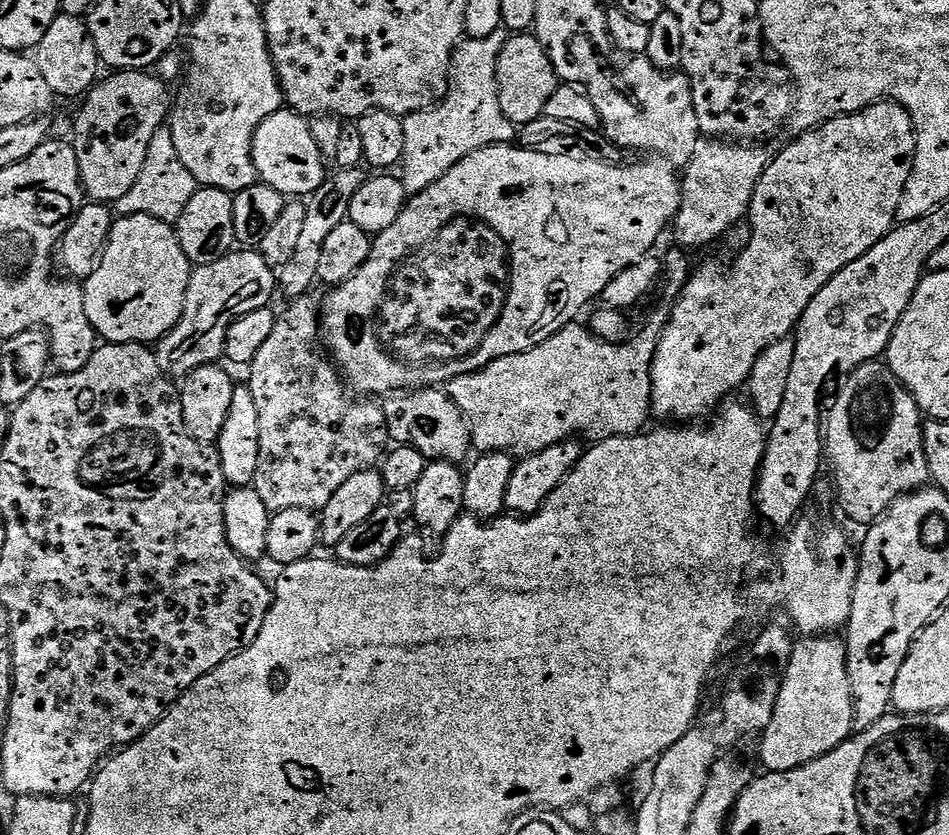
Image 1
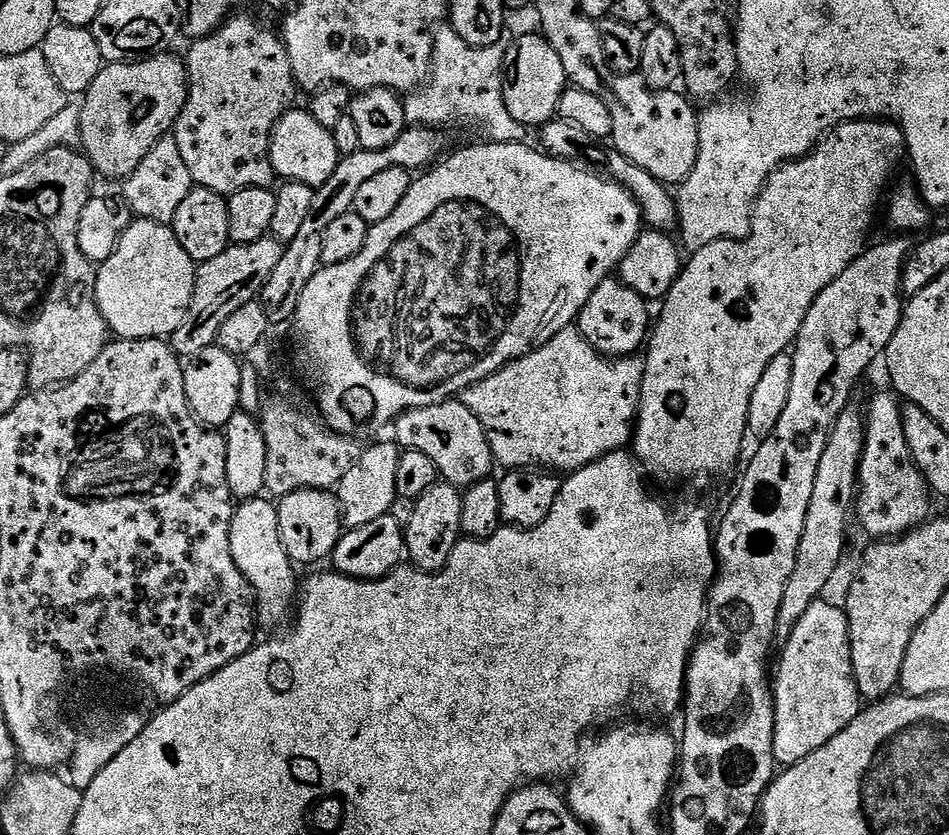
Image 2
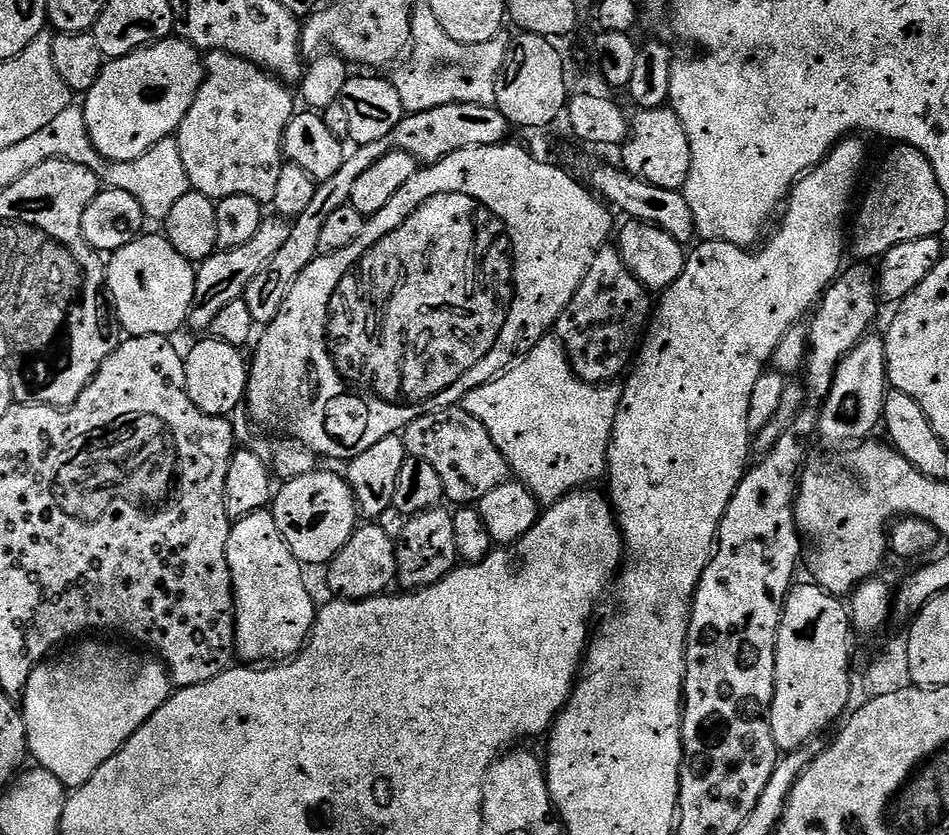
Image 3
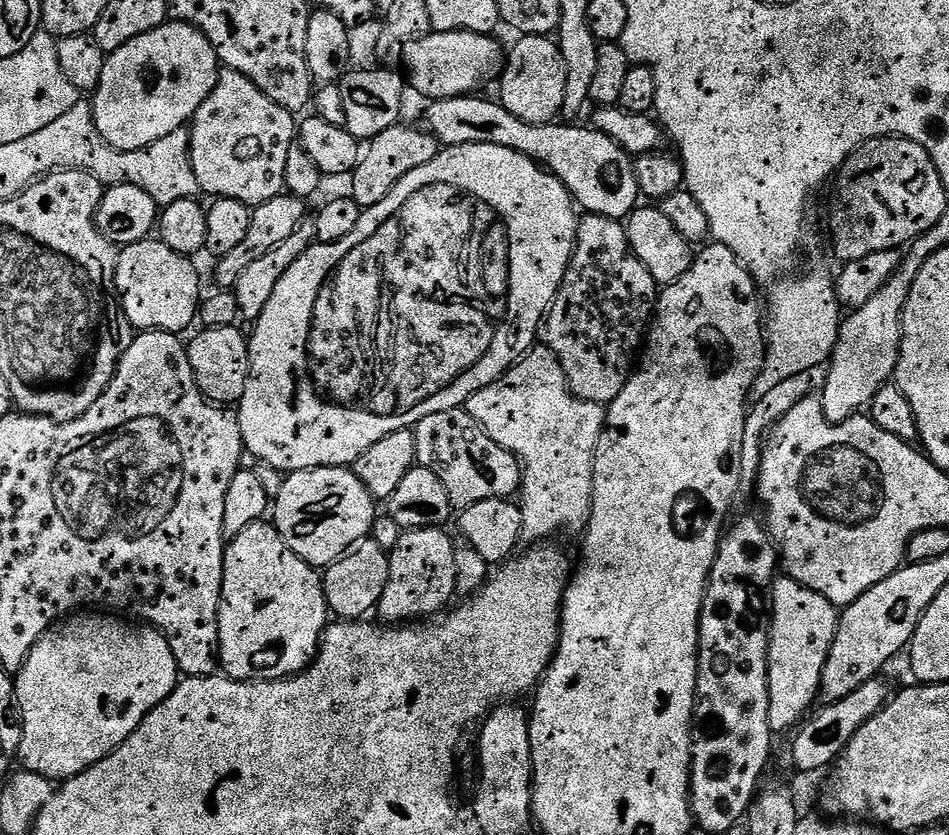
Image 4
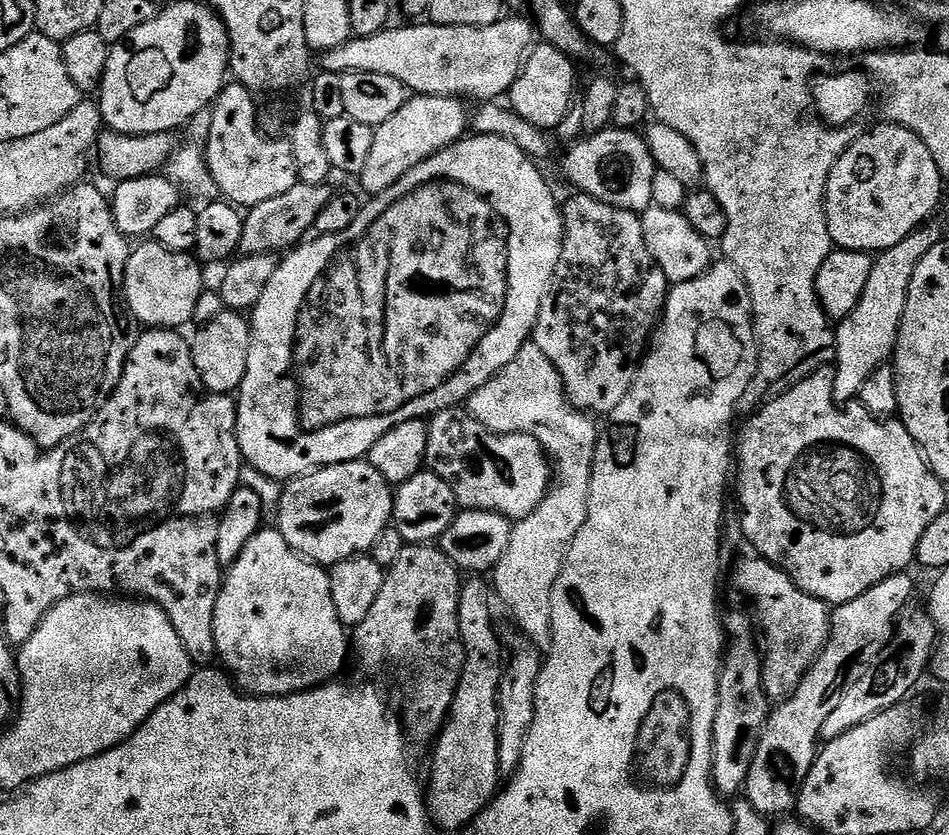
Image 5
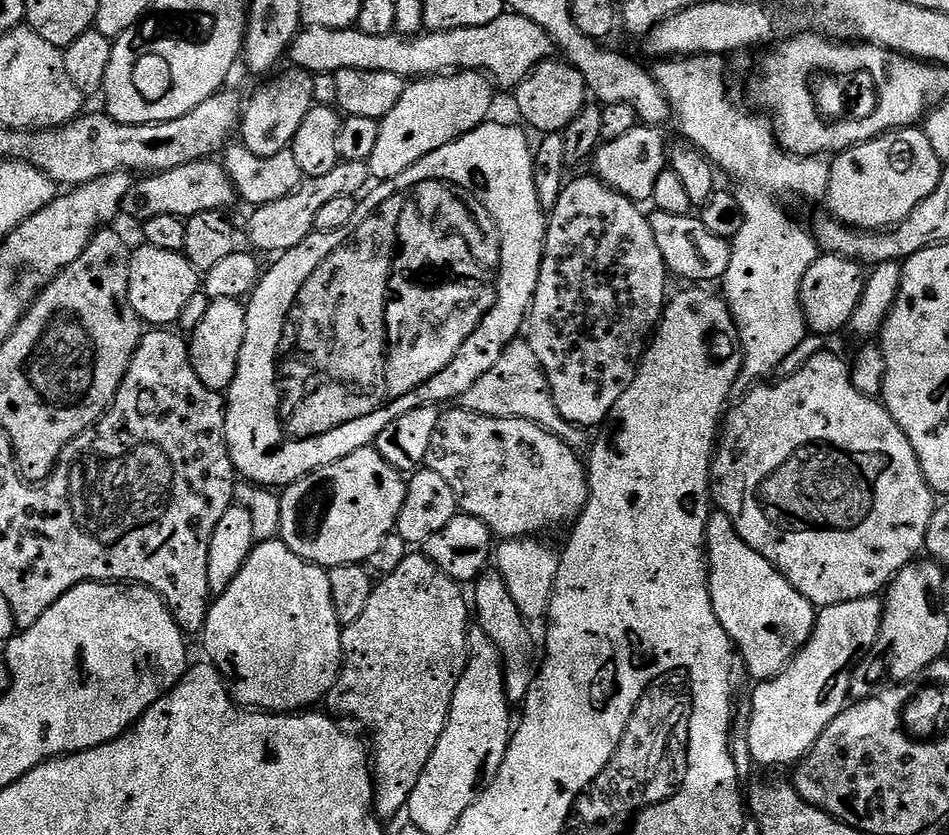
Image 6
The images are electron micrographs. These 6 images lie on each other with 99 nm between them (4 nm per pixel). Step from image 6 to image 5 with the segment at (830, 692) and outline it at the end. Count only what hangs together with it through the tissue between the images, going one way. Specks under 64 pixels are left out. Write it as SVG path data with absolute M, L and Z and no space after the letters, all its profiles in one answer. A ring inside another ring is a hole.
M897 574L878 582L878 586L870 586L866 594L858 594L858 598L839 605L831 613L828 641L820 655L813 660L791 696L769 711L768 720L760 731L754 762L742 789L758 815L784 818L795 809L800 787L816 761L820 731L826 717L834 711L834 706L838 706L838 698L842 698L846 689L863 676L864 669L888 645L901 619L900 611L911 600L911 578L908 574Z

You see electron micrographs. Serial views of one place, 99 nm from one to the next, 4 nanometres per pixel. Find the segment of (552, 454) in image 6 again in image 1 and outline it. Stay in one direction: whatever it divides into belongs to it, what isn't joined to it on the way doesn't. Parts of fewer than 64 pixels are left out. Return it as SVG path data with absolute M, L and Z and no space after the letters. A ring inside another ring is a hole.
M418 388L414 392L394 392L383 401L382 407L384 427L388 429L388 438L393 445L418 450L428 462L445 460L460 466L469 459L468 452L473 451L472 435L462 410L458 410L447 391Z

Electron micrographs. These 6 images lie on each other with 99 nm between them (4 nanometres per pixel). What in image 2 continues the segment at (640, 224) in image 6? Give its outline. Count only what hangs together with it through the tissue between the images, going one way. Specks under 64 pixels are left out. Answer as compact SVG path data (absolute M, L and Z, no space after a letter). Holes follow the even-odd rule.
M609 278L596 287L588 301L580 310L578 327L580 332L602 356L619 358L631 356L636 347L643 345L650 335L650 316L645 297L639 296L632 288L627 288L619 279Z

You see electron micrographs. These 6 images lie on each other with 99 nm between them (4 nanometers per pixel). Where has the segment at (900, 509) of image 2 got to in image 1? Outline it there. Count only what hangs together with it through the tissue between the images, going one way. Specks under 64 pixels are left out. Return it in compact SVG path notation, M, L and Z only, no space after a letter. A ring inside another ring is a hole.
M869 362L858 366L850 375L843 377L840 393L836 396L836 401L832 404L832 409L827 409L826 415L822 420L822 439L824 441L823 459L826 461L826 468L832 471L831 483L834 485L834 500L840 503L840 508L853 520L856 524L864 524L863 526L871 526L884 515L885 510L898 498L902 498L906 494L916 492L919 488L925 487L929 483L928 463L926 462L926 454L924 453L924 425L922 423L922 413L919 406L914 402L914 398L904 389L899 378L893 374L884 362Z

